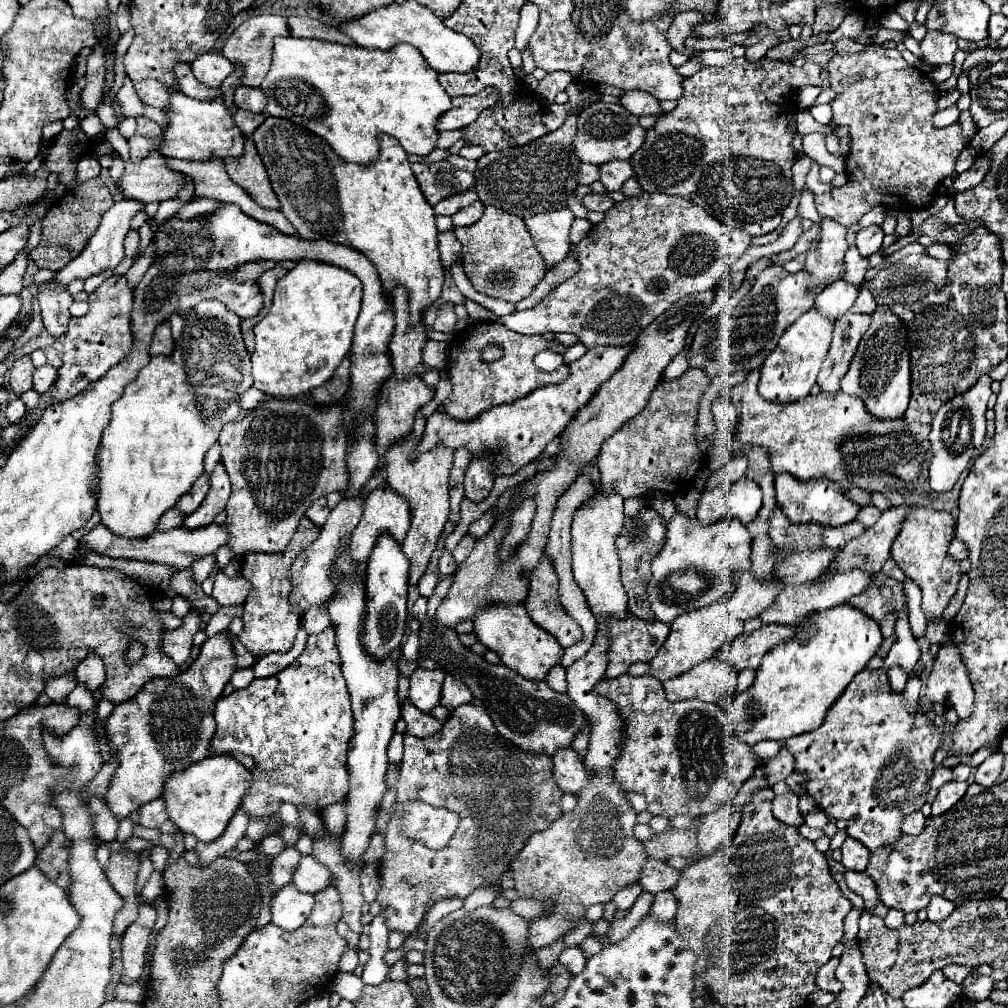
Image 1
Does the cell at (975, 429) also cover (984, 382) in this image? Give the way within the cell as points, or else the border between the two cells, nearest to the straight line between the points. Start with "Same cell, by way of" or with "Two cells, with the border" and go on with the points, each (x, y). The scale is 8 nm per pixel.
Same cell, by way of (974, 402)

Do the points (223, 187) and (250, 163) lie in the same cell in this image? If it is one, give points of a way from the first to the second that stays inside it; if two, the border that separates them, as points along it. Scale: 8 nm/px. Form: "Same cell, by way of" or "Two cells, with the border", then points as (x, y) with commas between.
Two cells, with the border (224, 159), (224, 167), (228, 177), (241, 186), (261, 208), (271, 210)

